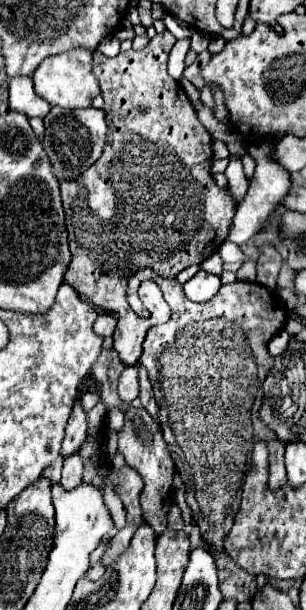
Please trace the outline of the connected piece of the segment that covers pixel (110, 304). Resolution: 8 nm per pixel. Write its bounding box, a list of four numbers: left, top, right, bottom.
[61,30,237,366]

